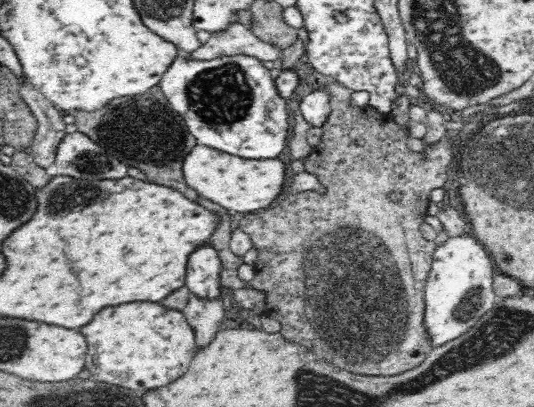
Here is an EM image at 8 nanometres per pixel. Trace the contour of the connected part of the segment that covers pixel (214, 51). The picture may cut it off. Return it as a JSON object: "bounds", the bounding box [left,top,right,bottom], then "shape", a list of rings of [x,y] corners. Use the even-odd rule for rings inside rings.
{"bounds":[190,19,283,64],"shape":[[[237,19],[225,27],[213,31],[209,41],[190,54],[195,60],[212,60],[217,57],[245,55],[259,61],[273,61],[276,64],[283,57],[283,48],[267,41],[261,41],[247,26]]]}

